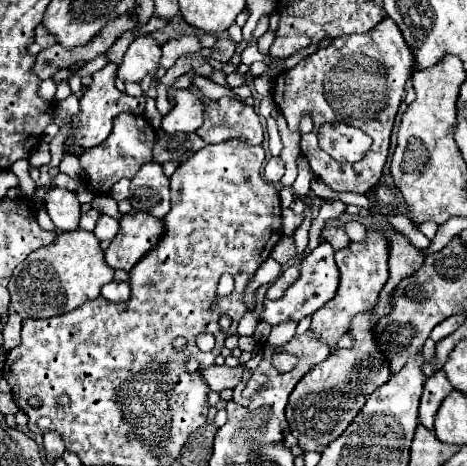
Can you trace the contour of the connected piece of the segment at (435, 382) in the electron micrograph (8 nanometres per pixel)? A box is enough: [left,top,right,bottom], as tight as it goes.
[419,370,451,432]

